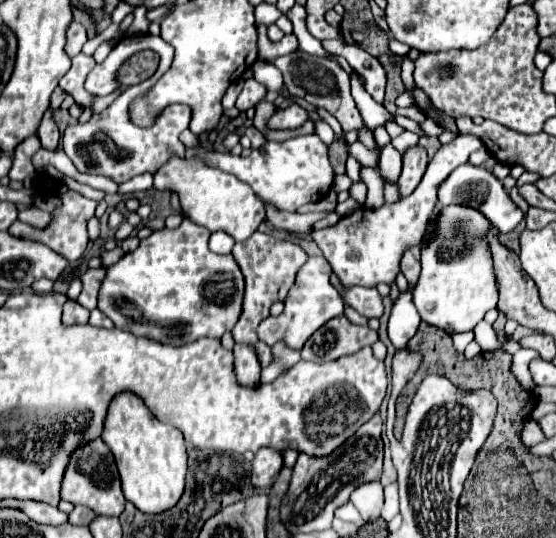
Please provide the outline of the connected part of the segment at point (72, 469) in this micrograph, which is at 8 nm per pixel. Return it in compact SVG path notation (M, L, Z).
M101 437L81 443L69 455L69 465L65 469L65 477L61 483L61 499L73 505L85 505L93 509L97 515L107 515L107 517L113 517L113 515L117 517L125 509L125 495L121 491L117 465L115 465L113 453L109 451L109 447L103 443Z

